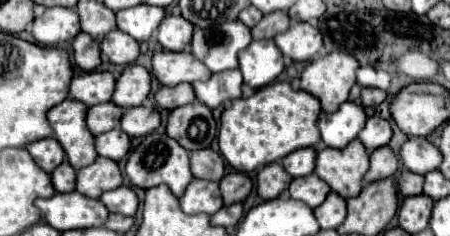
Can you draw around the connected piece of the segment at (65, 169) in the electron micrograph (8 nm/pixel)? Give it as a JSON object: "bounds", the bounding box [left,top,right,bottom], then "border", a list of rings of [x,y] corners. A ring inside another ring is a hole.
{"bounds":[52,160,76,192],"border":[[[64,160],[52,172],[52,184],[54,184],[56,192],[72,192],[72,190],[76,190],[76,170]]]}

